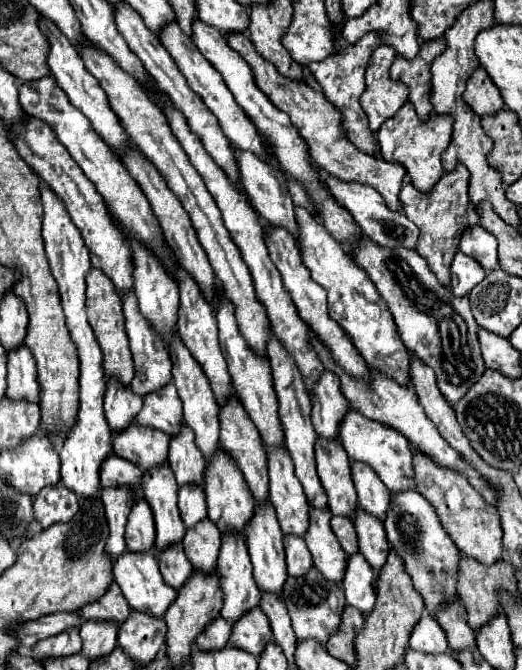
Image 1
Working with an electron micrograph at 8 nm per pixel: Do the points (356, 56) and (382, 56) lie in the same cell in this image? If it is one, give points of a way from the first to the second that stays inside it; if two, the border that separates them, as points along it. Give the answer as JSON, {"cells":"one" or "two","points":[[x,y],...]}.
{"cells":"two","points":[[375,135],[369,127],[366,113],[360,104],[360,98],[366,89],[365,75],[369,59],[373,51],[382,44]]}

